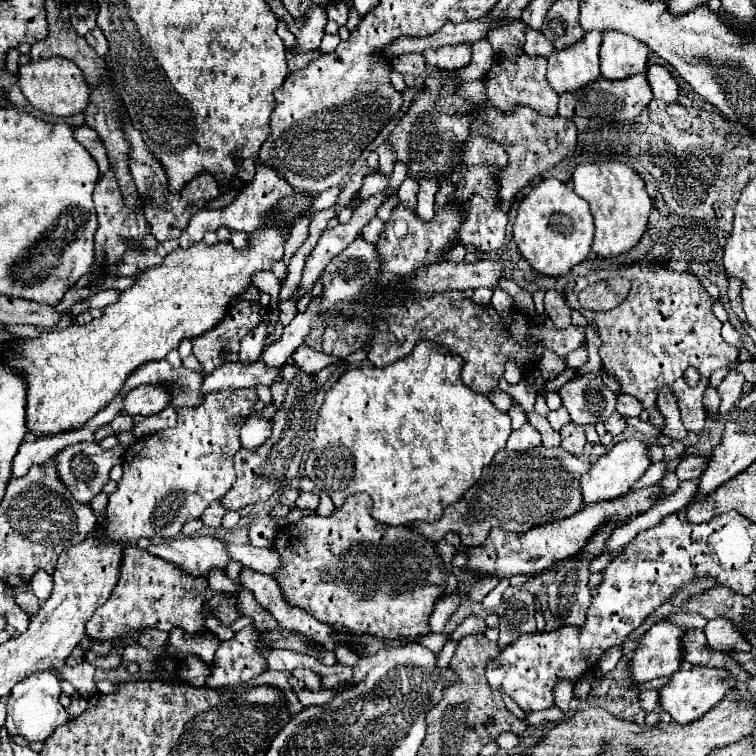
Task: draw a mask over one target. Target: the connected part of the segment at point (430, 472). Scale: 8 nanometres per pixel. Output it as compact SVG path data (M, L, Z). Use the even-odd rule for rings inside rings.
M420 341L414 351L410 355L406 355L404 359L398 359L396 363L378 369L372 365L364 365L364 367L356 367L356 369L348 369L338 383L326 393L324 403L320 407L318 413L318 421L316 421L316 439L312 441L312 449L308 451L308 457L304 461L304 469L306 475L316 483L316 487L320 487L324 493L328 493L334 501L334 505L344 503L344 499L352 497L354 493L368 493L374 501L372 507L372 517L384 525L410 525L414 521L436 521L440 519L444 507L456 503L458 499L462 499L462 495L478 481L482 469L492 461L492 457L504 449L506 439L510 435L510 417L508 413L502 413L500 409L494 407L494 403L486 397L480 395L476 391L472 391L468 385L462 383L460 379L460 369L462 369L462 359L456 355L450 355L442 349L436 349L436 343L430 341Z

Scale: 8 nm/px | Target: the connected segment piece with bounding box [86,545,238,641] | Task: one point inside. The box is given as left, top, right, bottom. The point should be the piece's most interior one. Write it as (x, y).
(151, 592)

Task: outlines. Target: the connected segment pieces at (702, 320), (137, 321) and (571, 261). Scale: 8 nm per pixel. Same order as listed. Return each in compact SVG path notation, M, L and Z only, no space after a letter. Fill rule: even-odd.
M658 243L642 261L630 265L630 295L620 307L612 311L588 311L578 305L578 285L586 283L586 277L576 277L576 287L566 299L572 309L578 309L588 319L588 323L598 325L602 335L600 357L604 371L620 381L622 393L634 395L644 405L644 409L650 413L650 423L658 427L664 425L664 415L658 411L656 399L658 389L670 387L678 399L684 427L698 433L704 429L708 417L702 405L702 393L710 383L710 373L714 369L728 367L730 363L734 365L738 359L738 349L722 339L722 323L712 313L712 297L700 285L698 277L690 273L676 273L670 267L662 269L660 273L650 273L650 269L662 265L664 259L666 251ZM688 365L700 371L700 383L694 389L682 379L682 373Z
M262 227L252 235L252 245L248 249L234 249L230 243L206 245L204 241L192 245L190 249L172 251L158 267L146 269L138 281L120 293L118 301L104 307L102 317L92 319L86 325L72 323L66 329L42 331L36 339L18 337L10 353L16 353L24 367L18 371L24 375L28 387L26 399L26 423L28 433L34 437L58 435L64 431L78 429L100 409L104 409L112 397L122 389L124 379L142 363L164 359L168 351L176 349L180 339L196 337L212 329L226 313L230 301L244 293L250 285L252 273L270 269L272 261L280 261L284 253L284 241L274 227Z
M546 179L534 187L520 203L514 221L514 241L522 257L542 275L566 275L572 265L582 263L594 239L594 219L588 203L578 197L566 183Z

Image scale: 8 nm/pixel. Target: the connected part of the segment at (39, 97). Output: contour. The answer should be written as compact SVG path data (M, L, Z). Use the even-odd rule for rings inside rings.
M50 57L44 61L30 61L20 67L20 89L24 97L30 101L30 105L38 111L42 111L48 117L72 117L88 107L90 91L84 81L84 75L76 63L62 59L62 57Z

